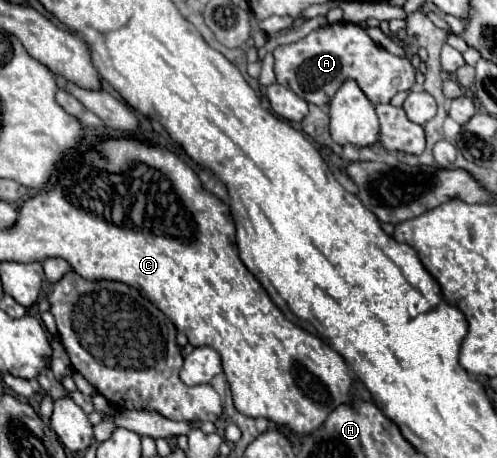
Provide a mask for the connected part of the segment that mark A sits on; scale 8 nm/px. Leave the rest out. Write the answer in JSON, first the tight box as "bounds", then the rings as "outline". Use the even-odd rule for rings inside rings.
{"bounds":[274,23,416,107],"outline":[[[354,23],[324,25],[292,45],[276,47],[274,59],[276,59],[274,61],[276,83],[284,85],[286,89],[292,89],[298,97],[318,107],[328,105],[334,93],[340,89],[340,85],[348,79],[354,79],[374,105],[390,103],[390,99],[398,91],[410,91],[416,85],[412,63],[406,57],[400,59],[388,53],[384,47],[376,45],[364,33],[364,29],[360,29]],[[300,67],[302,71],[298,75]]]}

